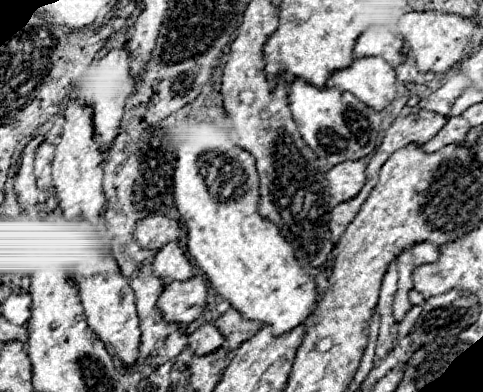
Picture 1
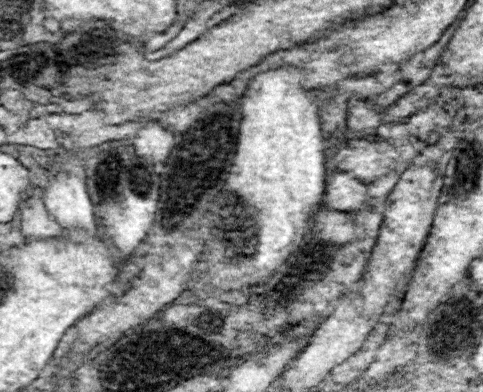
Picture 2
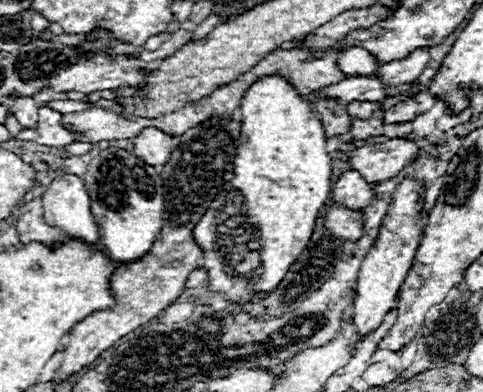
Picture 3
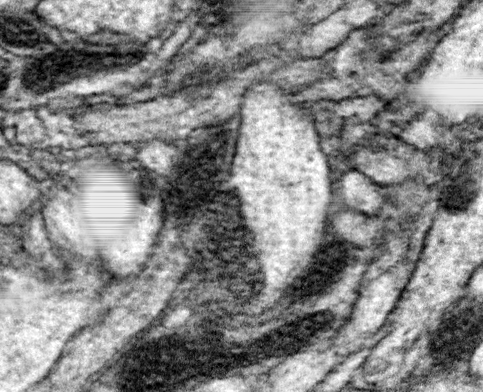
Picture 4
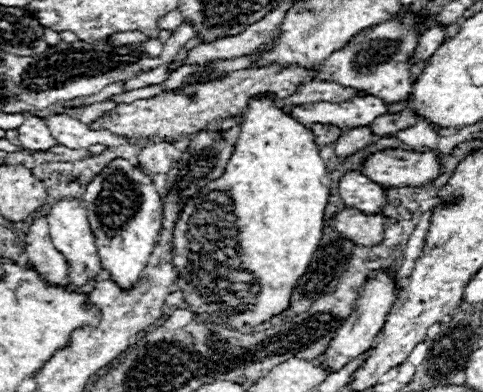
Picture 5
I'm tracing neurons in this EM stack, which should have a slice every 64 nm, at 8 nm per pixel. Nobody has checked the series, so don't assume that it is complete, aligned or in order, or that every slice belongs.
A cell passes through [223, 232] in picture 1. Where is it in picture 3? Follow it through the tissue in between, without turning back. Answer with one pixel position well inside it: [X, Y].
[266, 218]

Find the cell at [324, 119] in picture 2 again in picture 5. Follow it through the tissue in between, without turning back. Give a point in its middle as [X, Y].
[324, 135]

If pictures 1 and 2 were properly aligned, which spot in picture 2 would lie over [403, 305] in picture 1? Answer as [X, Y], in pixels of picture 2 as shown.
[195, 7]

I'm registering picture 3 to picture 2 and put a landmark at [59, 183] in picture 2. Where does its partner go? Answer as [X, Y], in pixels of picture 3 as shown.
[58, 179]

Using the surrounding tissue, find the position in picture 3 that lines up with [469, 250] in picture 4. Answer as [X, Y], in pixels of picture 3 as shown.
[464, 247]

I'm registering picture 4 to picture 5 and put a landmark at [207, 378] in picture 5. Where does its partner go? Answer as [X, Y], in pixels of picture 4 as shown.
[204, 377]

